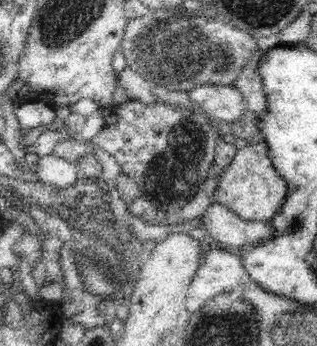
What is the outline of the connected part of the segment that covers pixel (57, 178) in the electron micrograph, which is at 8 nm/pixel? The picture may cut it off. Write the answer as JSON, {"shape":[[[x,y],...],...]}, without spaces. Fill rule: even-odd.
{"shape":[[[54,154],[40,157],[34,165],[28,165],[26,169],[26,172],[36,173],[39,181],[54,184],[58,189],[73,186],[81,177],[74,163],[70,164],[68,160]]]}

